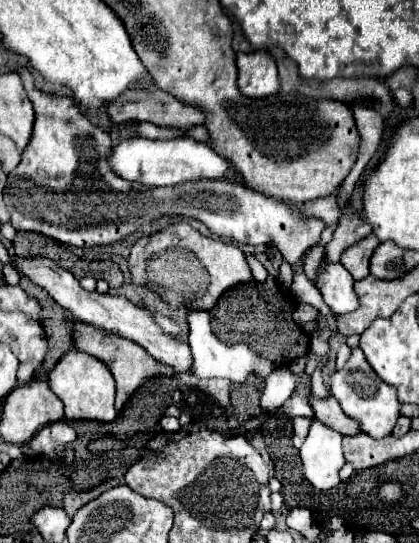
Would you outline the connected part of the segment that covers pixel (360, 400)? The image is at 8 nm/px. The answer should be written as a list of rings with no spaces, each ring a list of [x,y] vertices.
[[[354,348],[346,366],[342,370],[334,372],[334,376],[330,378],[330,392],[340,402],[342,410],[360,422],[362,430],[368,436],[372,436],[372,438],[390,436],[390,432],[400,416],[400,402],[396,398],[396,390],[378,378],[378,374],[366,362],[360,348]]]

